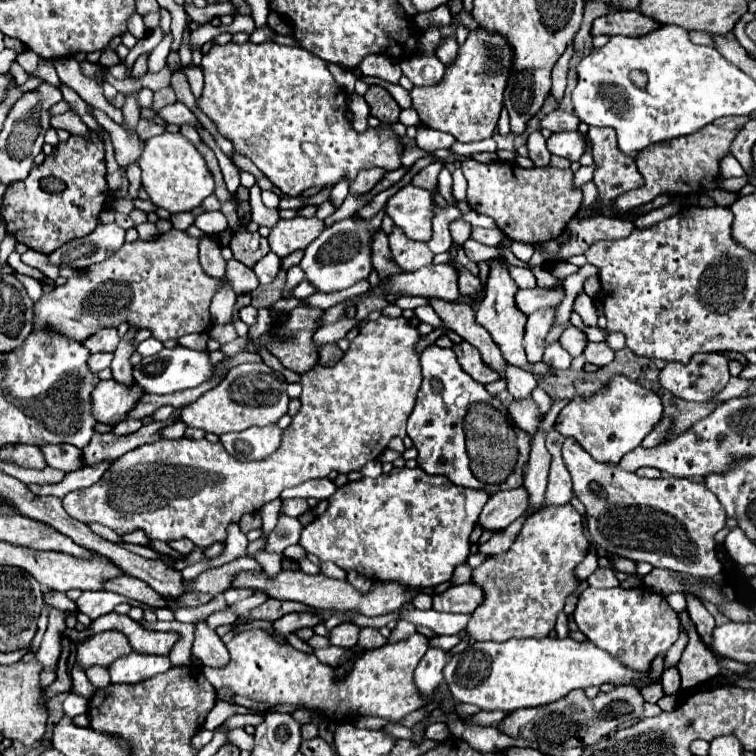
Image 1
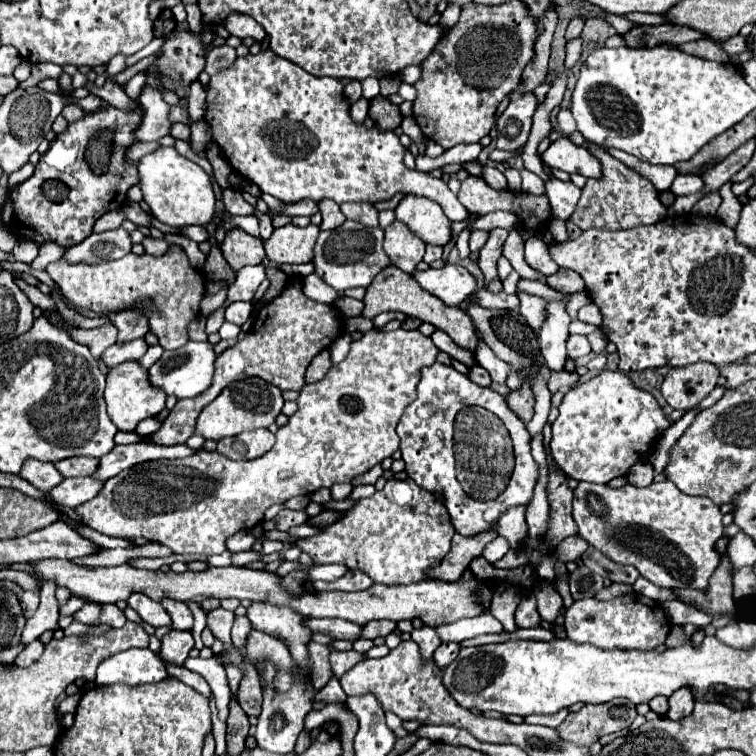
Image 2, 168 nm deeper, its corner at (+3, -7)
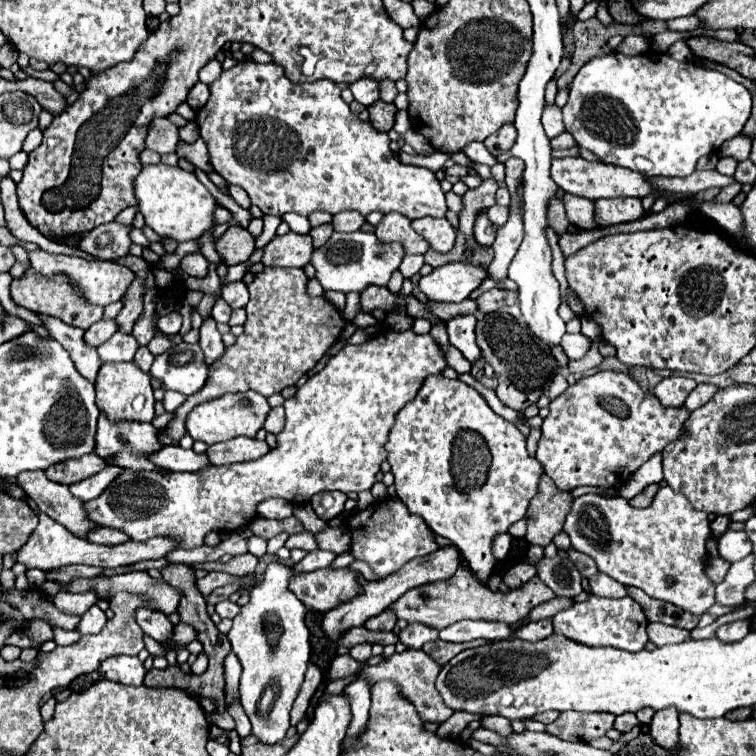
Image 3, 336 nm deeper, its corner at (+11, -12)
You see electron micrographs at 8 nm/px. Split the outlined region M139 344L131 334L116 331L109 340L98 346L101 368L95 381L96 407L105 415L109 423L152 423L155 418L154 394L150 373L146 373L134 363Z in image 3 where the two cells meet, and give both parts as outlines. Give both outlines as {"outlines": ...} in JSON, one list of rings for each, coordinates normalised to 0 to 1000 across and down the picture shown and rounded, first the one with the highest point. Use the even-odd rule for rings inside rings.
{"outlines":[[[[153,438],[144,450],[130,458],[128,467],[135,480],[169,480],[177,478],[183,459],[177,444]]],[[[177,478],[169,480],[136,480],[126,504],[127,538],[144,560],[201,560],[205,553],[204,521],[198,493],[183,485]]]]}

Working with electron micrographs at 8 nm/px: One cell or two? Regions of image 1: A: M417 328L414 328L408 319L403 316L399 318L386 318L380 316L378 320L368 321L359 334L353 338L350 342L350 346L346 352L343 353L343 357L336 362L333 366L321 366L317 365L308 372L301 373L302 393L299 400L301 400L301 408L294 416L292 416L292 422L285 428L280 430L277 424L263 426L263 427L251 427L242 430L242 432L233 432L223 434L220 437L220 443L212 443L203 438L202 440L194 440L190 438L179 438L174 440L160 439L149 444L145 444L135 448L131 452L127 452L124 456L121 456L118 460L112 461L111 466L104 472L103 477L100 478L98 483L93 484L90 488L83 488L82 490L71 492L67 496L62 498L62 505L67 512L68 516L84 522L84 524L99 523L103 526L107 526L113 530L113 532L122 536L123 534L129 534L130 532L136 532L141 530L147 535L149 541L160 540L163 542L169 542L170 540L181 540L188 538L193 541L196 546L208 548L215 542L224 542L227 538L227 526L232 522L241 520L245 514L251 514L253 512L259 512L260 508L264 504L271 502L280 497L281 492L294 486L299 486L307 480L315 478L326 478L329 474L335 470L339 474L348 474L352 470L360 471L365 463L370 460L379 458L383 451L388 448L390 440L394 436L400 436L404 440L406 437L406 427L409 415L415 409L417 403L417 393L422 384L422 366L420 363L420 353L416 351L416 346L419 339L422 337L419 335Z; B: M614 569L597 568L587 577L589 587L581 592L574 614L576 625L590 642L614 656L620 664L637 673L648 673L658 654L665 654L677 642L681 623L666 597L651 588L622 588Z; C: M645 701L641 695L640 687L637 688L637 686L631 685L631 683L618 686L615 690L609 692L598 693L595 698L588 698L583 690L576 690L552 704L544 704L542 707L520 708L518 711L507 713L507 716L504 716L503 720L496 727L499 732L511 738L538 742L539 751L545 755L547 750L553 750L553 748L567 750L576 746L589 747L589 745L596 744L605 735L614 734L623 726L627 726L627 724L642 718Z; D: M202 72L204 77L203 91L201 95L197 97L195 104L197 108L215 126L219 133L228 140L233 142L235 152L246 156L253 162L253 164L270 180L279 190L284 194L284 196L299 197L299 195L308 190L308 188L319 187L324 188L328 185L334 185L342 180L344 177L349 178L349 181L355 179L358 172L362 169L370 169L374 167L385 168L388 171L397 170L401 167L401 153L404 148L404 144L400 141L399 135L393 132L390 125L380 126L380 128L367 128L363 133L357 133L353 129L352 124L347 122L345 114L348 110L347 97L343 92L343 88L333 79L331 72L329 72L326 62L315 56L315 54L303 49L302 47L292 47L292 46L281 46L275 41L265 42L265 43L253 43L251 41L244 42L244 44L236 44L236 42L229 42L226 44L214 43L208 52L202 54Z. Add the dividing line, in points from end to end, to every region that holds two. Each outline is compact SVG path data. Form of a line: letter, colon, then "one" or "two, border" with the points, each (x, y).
A: two, border (282, 431), (278, 448), (259, 460), (242, 461), (237, 459), (220, 443)
B: two, border (619, 586), (604, 587), (589, 587)
C: one
D: one

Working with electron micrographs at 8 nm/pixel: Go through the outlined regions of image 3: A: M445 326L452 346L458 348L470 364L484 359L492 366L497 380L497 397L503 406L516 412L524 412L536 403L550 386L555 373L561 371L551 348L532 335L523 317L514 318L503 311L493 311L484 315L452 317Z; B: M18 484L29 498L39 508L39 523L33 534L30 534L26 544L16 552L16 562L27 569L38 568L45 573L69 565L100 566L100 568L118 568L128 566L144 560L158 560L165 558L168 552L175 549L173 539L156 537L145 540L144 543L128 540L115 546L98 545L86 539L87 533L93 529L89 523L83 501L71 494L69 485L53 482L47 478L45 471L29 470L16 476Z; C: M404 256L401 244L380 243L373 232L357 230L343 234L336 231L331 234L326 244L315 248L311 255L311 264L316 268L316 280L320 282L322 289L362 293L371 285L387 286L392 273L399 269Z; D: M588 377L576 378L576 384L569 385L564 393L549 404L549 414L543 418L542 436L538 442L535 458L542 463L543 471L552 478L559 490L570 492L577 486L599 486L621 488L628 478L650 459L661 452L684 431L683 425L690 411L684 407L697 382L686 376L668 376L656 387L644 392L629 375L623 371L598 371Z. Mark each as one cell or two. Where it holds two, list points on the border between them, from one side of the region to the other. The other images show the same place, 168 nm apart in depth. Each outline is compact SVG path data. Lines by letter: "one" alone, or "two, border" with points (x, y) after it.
A: two, border (477, 315), (474, 338), (483, 358)
B: two, border (39, 510), (44, 511), (69, 531), (84, 539)
C: one
D: two, border (651, 391), (666, 407), (679, 407), (683, 405)

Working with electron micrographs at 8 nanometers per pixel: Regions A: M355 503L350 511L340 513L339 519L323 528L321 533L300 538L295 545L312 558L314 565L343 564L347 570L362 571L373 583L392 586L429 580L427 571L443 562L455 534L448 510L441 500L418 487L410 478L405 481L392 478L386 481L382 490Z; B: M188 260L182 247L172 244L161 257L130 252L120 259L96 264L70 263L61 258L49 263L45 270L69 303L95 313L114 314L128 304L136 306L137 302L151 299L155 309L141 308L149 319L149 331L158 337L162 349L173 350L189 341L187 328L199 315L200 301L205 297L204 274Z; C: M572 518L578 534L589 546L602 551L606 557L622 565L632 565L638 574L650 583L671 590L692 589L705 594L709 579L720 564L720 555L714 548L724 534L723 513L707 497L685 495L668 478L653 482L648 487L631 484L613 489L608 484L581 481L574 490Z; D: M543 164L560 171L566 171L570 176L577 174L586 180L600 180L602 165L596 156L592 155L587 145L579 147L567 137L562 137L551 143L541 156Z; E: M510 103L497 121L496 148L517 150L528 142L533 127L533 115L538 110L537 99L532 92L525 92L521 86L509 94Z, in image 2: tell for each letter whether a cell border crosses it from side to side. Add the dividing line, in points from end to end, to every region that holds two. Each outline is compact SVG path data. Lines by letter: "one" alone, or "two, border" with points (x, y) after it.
A: one
B: one
C: one
D: one
E: one

